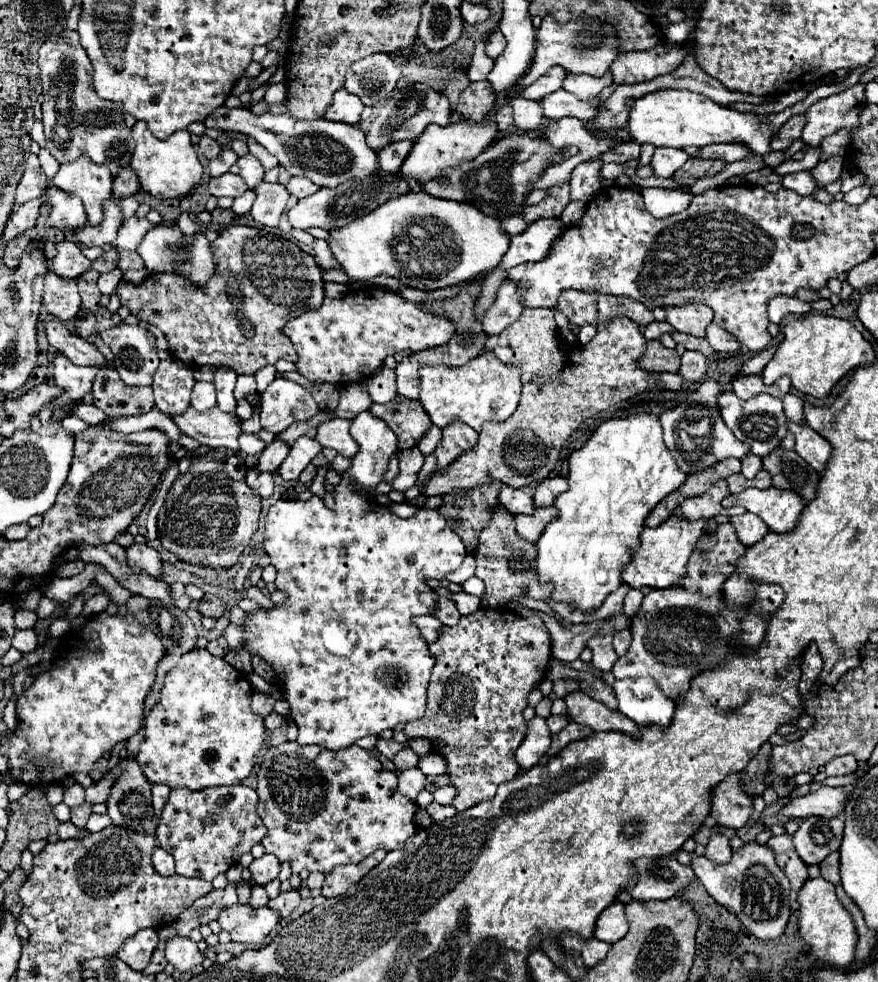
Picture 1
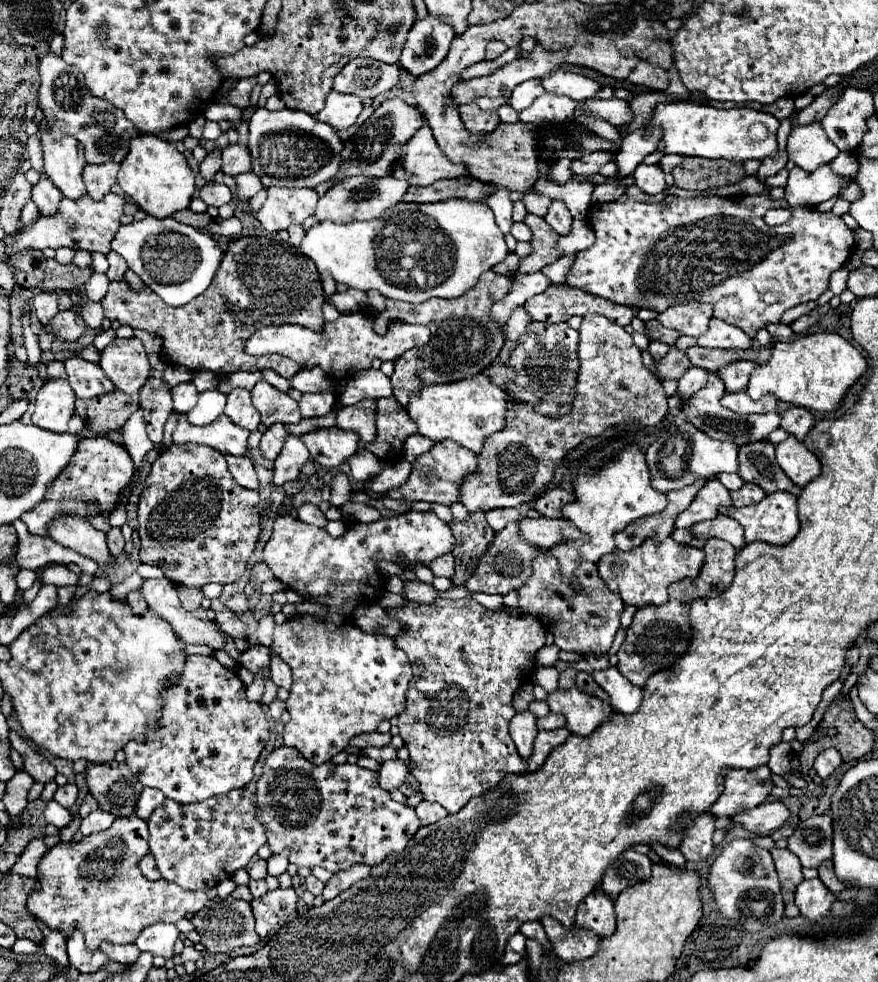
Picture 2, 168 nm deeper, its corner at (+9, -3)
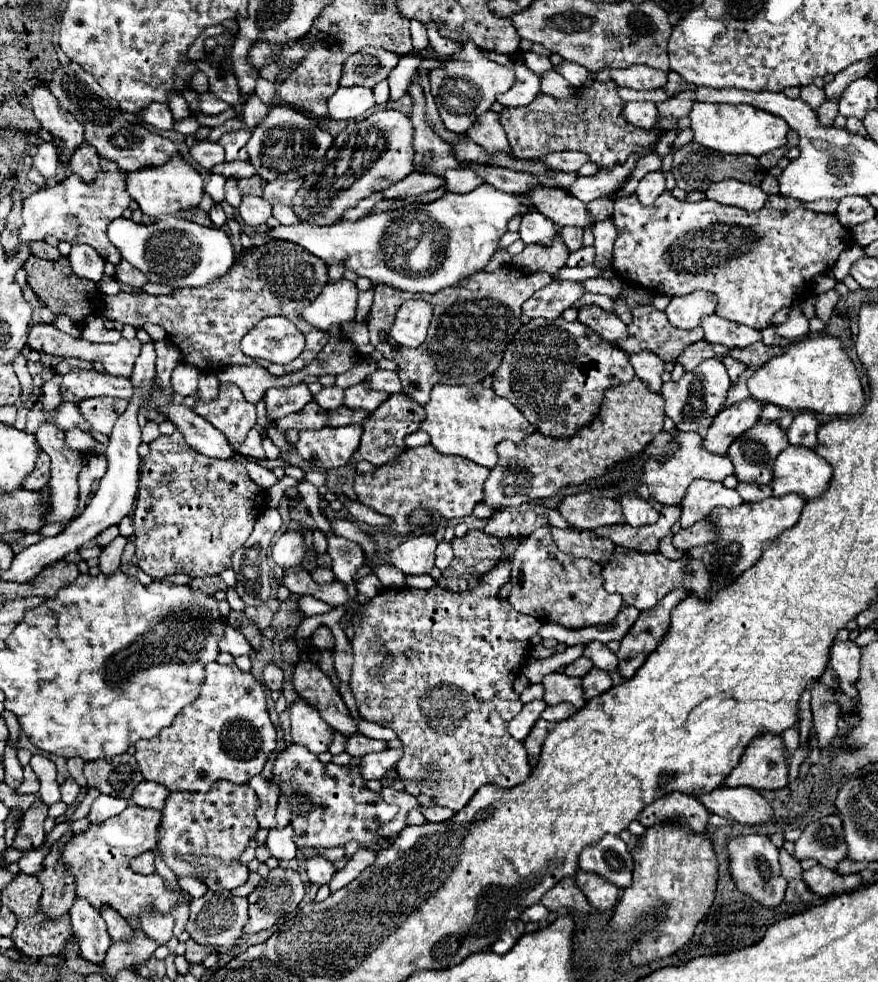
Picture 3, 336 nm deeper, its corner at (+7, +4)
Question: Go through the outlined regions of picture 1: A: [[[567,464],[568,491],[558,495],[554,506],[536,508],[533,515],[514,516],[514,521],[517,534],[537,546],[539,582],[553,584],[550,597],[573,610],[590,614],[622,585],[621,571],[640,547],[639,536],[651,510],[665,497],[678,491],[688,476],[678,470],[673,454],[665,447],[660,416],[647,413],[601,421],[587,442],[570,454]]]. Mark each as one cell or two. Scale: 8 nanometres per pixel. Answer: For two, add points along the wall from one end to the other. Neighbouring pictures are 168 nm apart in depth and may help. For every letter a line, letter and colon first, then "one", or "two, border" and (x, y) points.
A: two, border (553, 507), (558, 510), (558, 516), (541, 532), (535, 542)

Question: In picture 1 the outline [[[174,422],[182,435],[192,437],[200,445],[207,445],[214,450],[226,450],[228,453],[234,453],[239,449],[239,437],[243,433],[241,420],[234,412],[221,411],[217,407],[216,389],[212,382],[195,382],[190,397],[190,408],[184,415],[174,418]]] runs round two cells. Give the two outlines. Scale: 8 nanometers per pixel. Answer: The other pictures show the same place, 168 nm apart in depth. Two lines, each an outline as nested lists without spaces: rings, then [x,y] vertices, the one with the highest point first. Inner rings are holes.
[[[195,382],[191,392],[190,406],[199,412],[208,411],[217,406],[216,389],[212,382]]]
[[[190,406],[184,415],[174,418],[178,431],[192,437],[200,445],[234,453],[239,449],[239,437],[243,433],[241,420],[234,412],[221,411],[215,406],[199,412]]]

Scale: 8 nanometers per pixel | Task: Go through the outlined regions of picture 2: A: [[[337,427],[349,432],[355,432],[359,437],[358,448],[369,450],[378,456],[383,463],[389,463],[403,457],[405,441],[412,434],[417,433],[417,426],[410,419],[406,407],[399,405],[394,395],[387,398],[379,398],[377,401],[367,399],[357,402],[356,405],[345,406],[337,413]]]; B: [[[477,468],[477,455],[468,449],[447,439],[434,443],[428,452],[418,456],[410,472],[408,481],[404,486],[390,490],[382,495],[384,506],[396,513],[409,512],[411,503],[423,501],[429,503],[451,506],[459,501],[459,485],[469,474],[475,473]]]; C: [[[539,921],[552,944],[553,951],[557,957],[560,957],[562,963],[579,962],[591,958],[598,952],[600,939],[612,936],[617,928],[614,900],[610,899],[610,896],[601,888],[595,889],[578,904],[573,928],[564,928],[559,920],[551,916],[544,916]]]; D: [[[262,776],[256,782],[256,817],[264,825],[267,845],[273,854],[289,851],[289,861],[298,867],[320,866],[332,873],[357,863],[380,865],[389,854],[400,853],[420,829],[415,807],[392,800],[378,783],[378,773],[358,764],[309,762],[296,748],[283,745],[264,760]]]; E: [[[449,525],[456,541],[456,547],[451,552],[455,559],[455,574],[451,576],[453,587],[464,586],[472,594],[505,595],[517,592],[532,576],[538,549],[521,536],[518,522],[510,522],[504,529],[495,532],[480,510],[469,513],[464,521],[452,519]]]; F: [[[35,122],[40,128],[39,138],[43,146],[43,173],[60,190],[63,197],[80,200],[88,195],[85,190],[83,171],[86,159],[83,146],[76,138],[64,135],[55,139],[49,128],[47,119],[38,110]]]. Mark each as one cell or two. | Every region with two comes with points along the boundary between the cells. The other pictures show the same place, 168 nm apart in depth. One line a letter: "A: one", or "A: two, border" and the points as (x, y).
A: two, border (376, 401), (374, 418), (375, 437), (366, 446), (367, 448)
B: one
C: two, border (573, 928), (590, 930), (601, 938)
D: one
E: two, border (495, 532), (479, 559), (463, 585)
F: one

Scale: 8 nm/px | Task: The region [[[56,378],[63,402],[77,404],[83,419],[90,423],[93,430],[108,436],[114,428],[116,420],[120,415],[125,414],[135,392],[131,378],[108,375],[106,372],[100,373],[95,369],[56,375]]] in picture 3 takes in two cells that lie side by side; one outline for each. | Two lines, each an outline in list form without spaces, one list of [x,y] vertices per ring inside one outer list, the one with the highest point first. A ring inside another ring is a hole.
[[[95,369],[56,375],[56,378],[63,402],[74,404],[99,396],[115,397],[130,402],[135,392],[131,378],[108,375]]]
[[[99,396],[84,399],[77,403],[77,407],[83,419],[90,423],[93,430],[108,435],[114,428],[116,420],[125,414],[129,407],[129,401],[125,399]]]

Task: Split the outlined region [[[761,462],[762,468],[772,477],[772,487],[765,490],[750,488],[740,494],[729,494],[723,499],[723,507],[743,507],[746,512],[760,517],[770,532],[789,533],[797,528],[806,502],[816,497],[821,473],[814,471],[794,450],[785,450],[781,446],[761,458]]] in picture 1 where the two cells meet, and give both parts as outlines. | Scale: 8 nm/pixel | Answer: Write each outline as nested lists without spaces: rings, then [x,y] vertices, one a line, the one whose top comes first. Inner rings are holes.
[[[776,447],[761,458],[762,468],[772,477],[772,486],[790,489],[801,495],[805,502],[816,497],[820,474],[814,471],[794,450]]]
[[[747,489],[740,494],[729,494],[723,507],[740,506],[764,521],[770,532],[789,533],[797,528],[806,502],[790,489]]]

